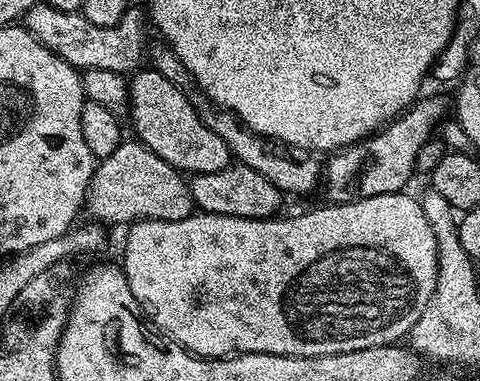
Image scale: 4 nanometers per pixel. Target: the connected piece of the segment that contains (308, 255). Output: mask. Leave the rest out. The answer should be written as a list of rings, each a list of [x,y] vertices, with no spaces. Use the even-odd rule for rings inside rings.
[[[401,191],[390,195],[374,195],[373,197],[359,197],[356,201],[346,201],[340,203],[324,203],[321,209],[312,209],[309,213],[300,213],[297,217],[284,217],[279,219],[269,219],[259,221],[258,219],[242,219],[241,217],[231,217],[230,215],[214,215],[213,213],[193,212],[191,217],[181,221],[133,221],[127,226],[128,238],[124,241],[124,261],[122,268],[126,279],[130,283],[130,291],[134,291],[134,299],[147,320],[151,322],[160,332],[168,334],[172,340],[188,350],[189,353],[196,354],[197,357],[205,359],[223,359],[237,353],[269,353],[270,355],[282,355],[283,357],[321,357],[322,355],[334,355],[342,351],[358,351],[362,347],[374,347],[375,345],[390,345],[401,340],[400,336],[411,334],[414,323],[422,315],[426,303],[430,299],[432,292],[436,290],[436,272],[438,271],[438,255],[436,254],[436,244],[434,243],[434,231],[430,231],[430,223],[426,223],[426,215],[422,215],[422,207],[415,196],[411,197],[411,192]]]

